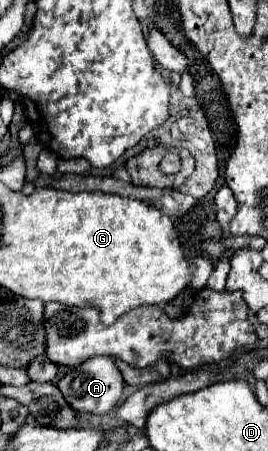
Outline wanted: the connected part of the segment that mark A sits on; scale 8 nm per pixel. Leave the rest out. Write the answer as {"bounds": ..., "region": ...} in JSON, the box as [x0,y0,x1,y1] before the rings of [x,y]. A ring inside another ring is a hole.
{"bounds":[58,356,124,414],"region":[[[96,356],[84,364],[80,364],[74,372],[68,372],[58,380],[60,392],[64,392],[64,398],[72,404],[72,408],[78,408],[78,412],[90,412],[90,414],[108,414],[116,402],[122,396],[124,380],[116,366],[114,358],[108,356]]]}

